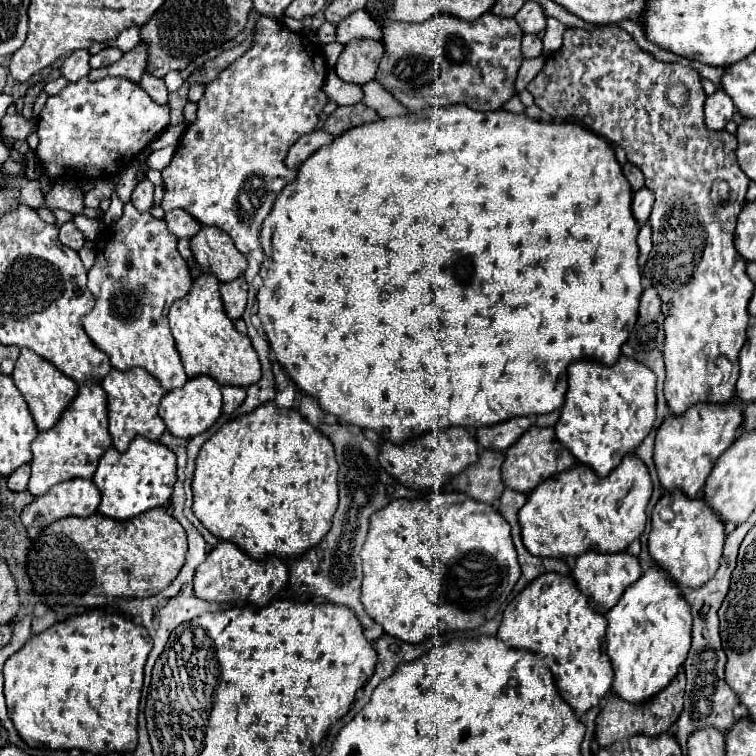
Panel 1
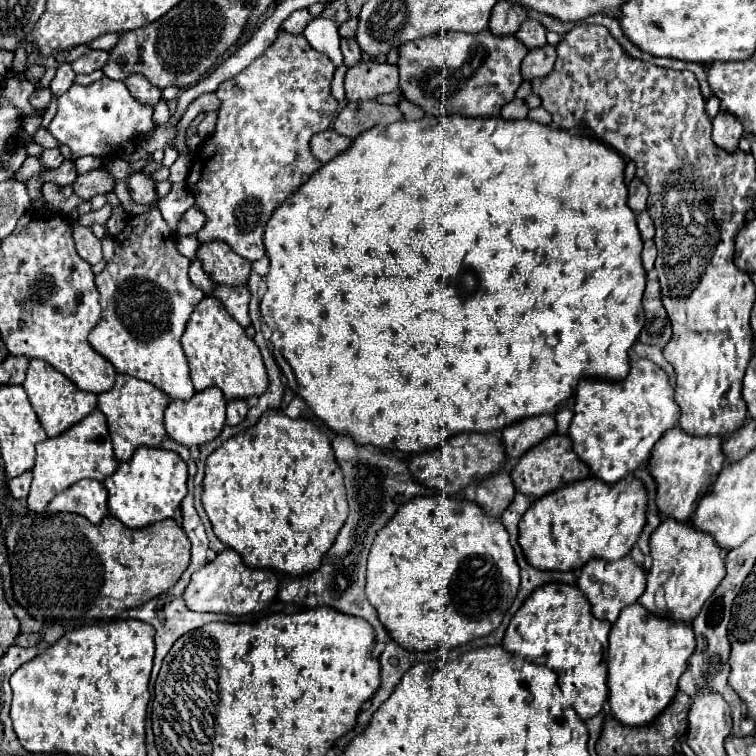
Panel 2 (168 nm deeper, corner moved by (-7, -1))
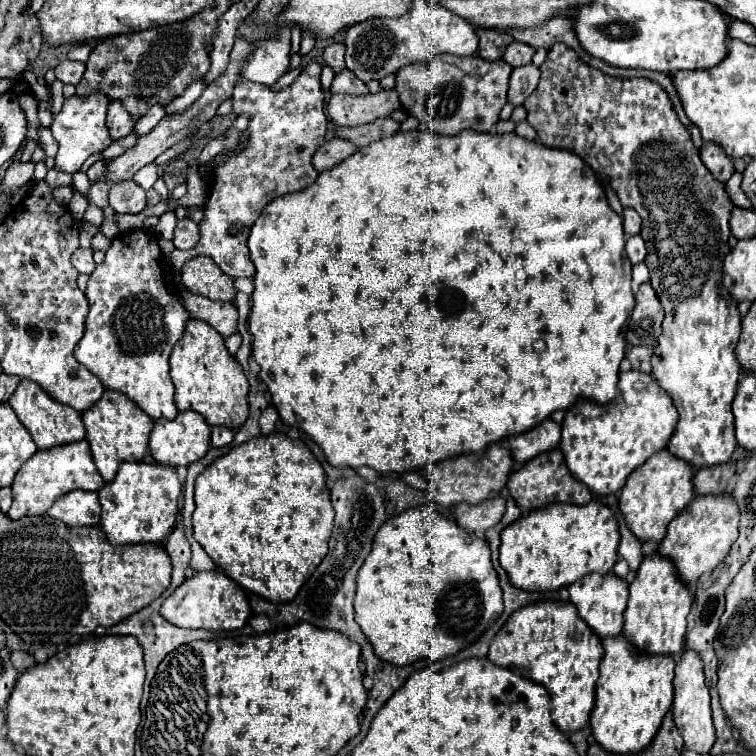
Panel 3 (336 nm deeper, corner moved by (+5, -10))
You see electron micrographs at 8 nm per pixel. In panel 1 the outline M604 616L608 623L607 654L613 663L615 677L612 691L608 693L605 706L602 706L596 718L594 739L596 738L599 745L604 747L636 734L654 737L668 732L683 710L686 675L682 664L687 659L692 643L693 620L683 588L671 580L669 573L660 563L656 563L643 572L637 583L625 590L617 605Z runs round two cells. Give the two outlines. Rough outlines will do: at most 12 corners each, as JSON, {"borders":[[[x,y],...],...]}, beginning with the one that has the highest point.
{"borders":[[[656,563],[604,616],[612,691],[641,703],[682,669],[693,620]],[[686,675],[641,703],[610,691],[596,718],[604,747],[668,732],[683,710]]]}

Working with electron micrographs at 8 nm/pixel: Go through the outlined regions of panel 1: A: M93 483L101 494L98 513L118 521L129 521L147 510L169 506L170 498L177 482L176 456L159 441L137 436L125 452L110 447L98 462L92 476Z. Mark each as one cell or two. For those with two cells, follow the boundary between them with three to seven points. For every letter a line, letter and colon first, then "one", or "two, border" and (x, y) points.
A: one

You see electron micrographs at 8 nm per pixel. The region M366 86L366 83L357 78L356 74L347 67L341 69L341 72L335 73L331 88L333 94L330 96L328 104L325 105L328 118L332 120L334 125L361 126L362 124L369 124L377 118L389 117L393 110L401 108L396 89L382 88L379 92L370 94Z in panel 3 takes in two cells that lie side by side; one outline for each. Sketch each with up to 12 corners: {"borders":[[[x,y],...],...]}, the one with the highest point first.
{"borders":[[[344,67],[335,73],[331,92],[369,94],[366,83]],[[396,89],[333,93],[325,105],[337,126],[361,126],[401,108]]]}

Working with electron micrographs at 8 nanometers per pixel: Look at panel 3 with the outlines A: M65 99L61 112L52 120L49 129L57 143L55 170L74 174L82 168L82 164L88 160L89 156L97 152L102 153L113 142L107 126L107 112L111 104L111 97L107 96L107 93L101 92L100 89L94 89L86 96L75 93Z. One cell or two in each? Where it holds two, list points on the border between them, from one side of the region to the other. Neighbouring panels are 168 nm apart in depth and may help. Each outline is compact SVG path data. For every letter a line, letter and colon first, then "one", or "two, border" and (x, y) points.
A: one

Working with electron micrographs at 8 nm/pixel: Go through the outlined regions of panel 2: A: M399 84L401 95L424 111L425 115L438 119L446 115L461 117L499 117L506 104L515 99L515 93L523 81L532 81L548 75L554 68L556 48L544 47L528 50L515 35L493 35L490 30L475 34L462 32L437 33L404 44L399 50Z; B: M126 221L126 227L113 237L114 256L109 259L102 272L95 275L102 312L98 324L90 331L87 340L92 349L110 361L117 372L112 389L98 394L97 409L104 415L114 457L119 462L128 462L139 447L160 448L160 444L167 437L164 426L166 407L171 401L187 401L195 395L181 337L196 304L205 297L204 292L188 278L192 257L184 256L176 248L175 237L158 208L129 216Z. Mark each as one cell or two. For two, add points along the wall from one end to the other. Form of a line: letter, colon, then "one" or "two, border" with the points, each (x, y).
A: two, border (528, 50), (521, 60), (519, 67), (519, 73), (523, 80)
B: two, border (117, 374), (127, 374), (146, 380), (159, 388), (171, 400)

